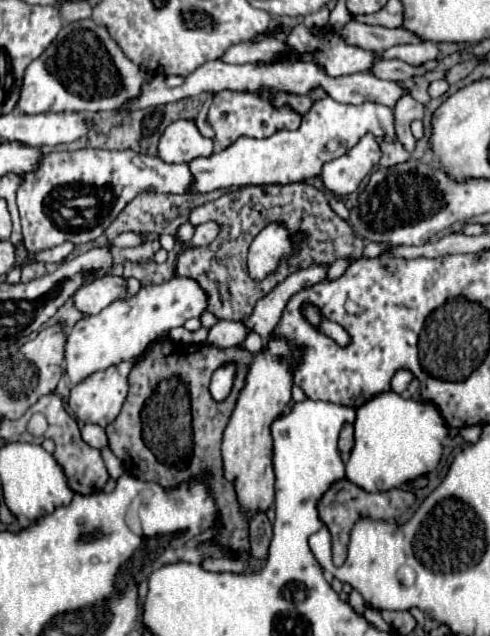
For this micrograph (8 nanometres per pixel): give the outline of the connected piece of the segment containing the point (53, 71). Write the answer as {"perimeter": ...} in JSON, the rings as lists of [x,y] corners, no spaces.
{"perimeter":[[[93,20],[71,22],[59,32],[55,42],[29,64],[17,108],[25,114],[115,112],[133,98],[139,98],[149,78],[151,74],[131,62],[117,42],[113,42],[105,26],[97,26]]]}

